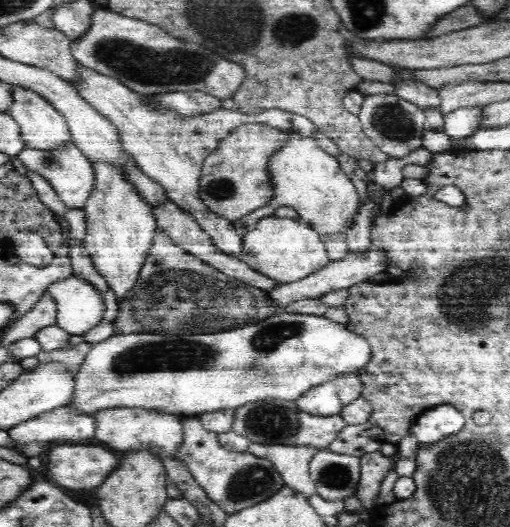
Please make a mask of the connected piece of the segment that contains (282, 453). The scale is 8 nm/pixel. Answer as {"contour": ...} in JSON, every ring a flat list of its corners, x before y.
{"contour":[[251,443,246,451,270,460,280,472,284,485,304,492,309,499,315,494,315,485,309,474,309,463,318,450,320,449,312,446]]}

